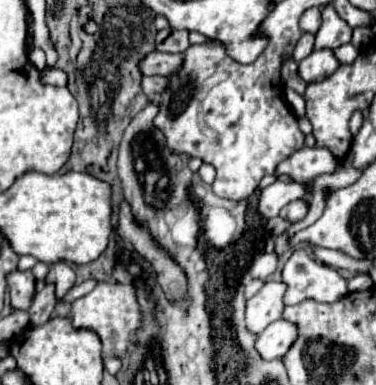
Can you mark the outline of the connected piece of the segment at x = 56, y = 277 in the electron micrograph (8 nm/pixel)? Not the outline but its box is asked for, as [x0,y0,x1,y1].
[46,262,76,300]

